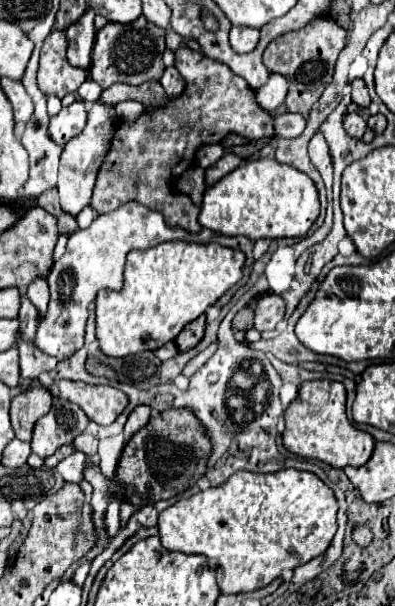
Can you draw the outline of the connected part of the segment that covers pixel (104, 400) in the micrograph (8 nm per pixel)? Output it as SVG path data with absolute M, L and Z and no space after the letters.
M58 380L50 386L50 392L78 404L86 416L98 424L112 424L126 406L126 394L112 386L90 386L82 382Z

